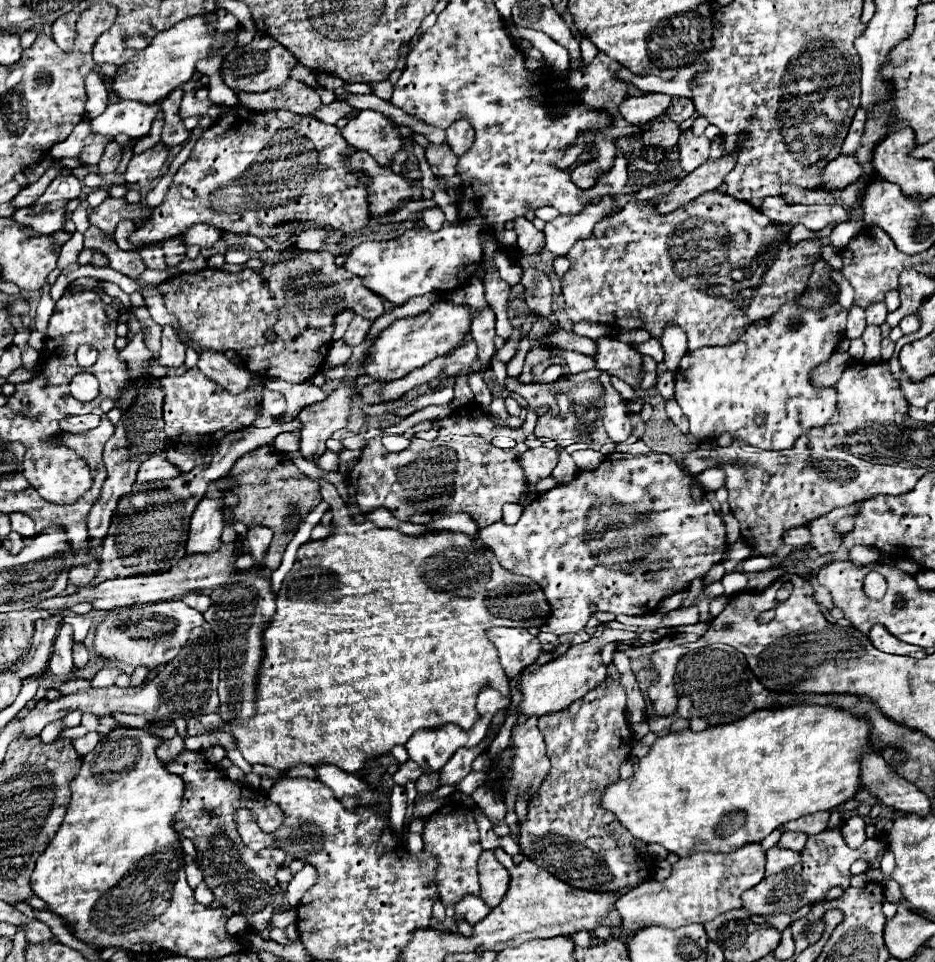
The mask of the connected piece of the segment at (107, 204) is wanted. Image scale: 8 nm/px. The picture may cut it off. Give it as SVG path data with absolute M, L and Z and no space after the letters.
M107 198L101 206L93 208L93 212L89 214L89 224L95 224L97 228L101 228L107 234L115 232L117 222L121 220L135 220L141 216L141 204L129 204L125 198Z

